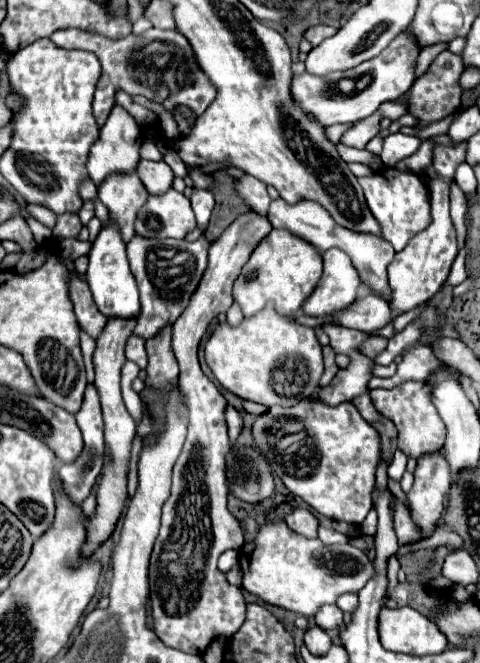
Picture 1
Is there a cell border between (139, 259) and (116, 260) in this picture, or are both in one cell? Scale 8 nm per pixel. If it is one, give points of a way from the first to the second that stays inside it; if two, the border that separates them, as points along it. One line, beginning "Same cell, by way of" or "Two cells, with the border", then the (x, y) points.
Two cells, with the border (127, 245), (129, 267), (131, 268), (132, 276), (136, 279), (141, 304), (140, 315), (136, 319)

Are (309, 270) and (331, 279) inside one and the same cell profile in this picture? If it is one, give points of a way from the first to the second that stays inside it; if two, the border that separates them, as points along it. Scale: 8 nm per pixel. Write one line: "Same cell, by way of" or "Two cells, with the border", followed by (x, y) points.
Two cells, with the border (301, 313), (304, 300), (307, 300), (308, 296), (312, 295), (314, 288), (316, 288), (317, 283), (322, 277), (323, 260), (321, 253)

